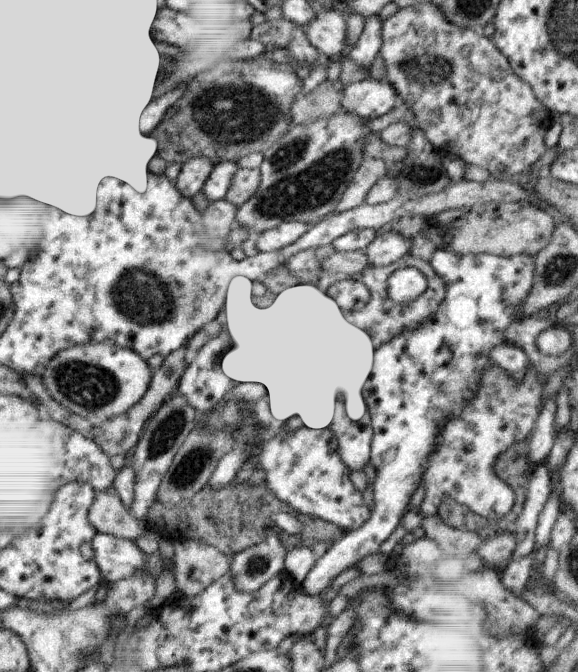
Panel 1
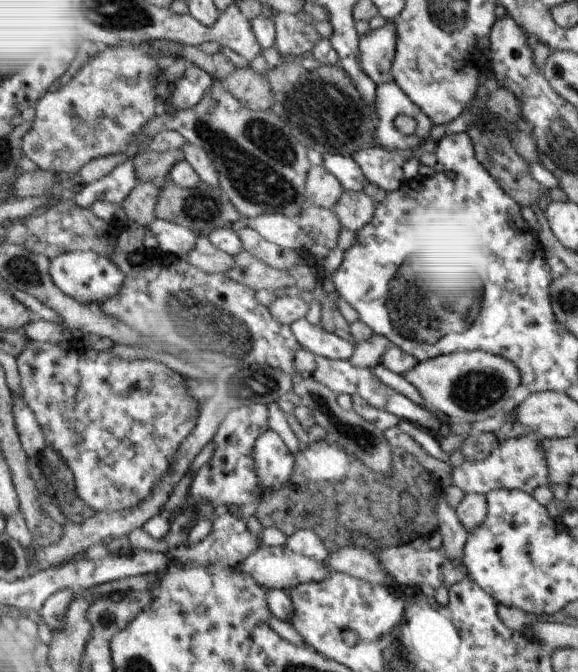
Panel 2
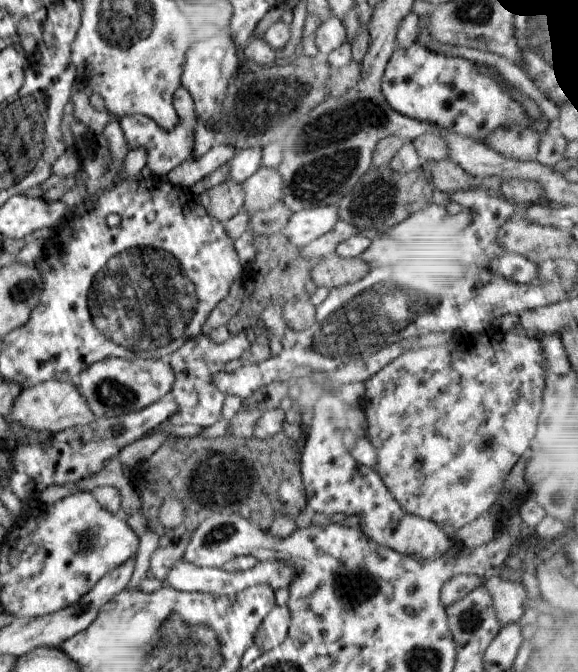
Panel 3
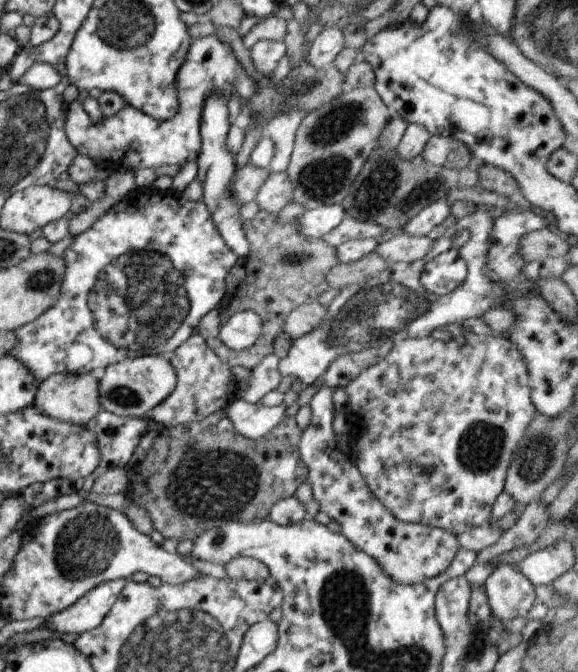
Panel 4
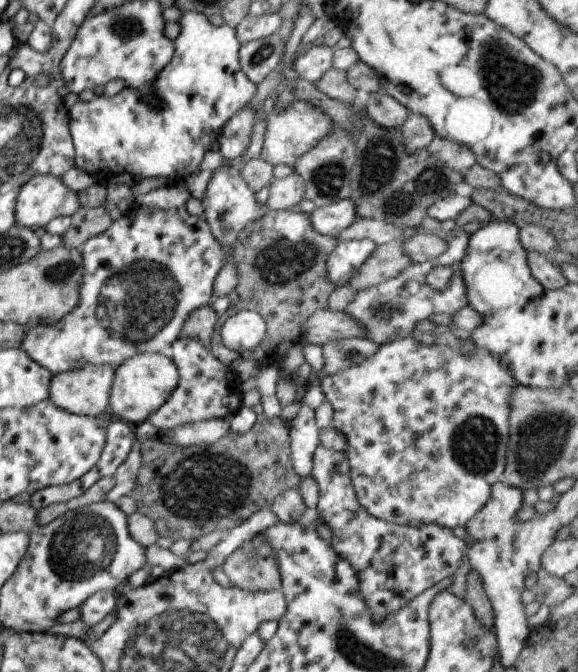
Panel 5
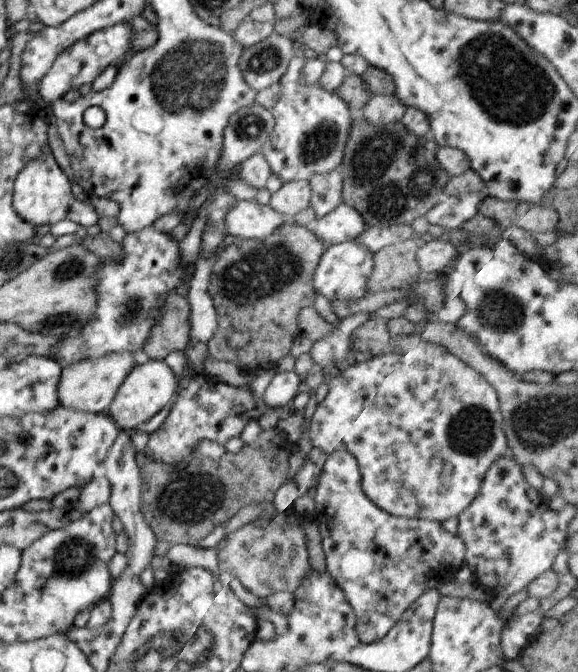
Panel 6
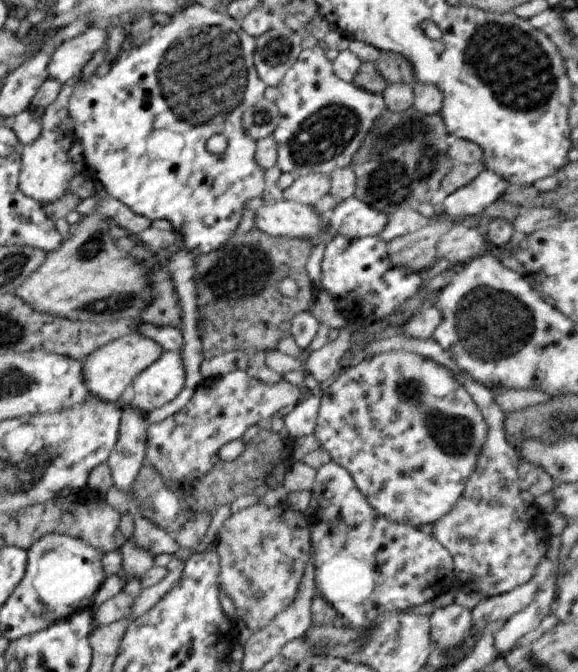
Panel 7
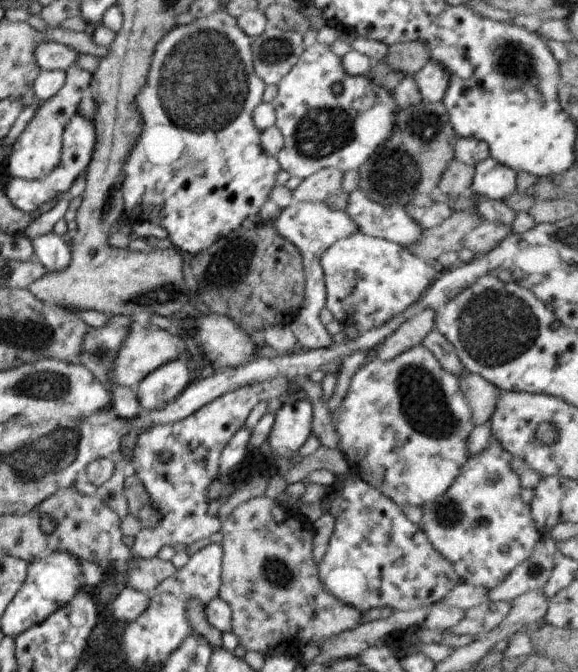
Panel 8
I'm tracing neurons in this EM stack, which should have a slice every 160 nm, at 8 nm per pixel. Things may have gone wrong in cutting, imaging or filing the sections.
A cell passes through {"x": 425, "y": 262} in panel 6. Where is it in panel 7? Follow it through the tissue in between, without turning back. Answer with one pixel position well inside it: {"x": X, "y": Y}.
{"x": 461, "y": 243}

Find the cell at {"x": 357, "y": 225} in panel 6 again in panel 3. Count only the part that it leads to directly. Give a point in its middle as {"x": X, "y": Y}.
{"x": 307, "y": 226}

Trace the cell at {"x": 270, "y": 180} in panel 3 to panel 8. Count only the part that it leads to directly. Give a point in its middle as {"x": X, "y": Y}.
{"x": 319, "y": 187}

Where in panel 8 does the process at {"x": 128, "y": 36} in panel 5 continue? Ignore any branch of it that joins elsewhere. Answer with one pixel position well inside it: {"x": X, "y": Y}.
{"x": 50, "y": 56}

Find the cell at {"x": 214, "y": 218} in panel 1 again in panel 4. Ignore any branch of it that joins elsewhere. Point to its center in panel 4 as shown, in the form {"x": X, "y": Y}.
{"x": 248, "y": 182}

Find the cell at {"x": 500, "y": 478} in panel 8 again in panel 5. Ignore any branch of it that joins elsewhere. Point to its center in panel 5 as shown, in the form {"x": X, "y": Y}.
{"x": 504, "y": 552}

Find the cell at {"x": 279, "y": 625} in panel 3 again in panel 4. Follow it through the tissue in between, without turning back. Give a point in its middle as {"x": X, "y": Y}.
{"x": 262, "y": 638}

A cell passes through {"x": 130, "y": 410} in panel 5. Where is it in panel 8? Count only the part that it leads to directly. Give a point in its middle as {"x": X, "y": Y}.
{"x": 165, "y": 385}

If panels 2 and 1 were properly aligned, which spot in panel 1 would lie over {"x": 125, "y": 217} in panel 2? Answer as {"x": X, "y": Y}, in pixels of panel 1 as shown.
{"x": 452, "y": 217}

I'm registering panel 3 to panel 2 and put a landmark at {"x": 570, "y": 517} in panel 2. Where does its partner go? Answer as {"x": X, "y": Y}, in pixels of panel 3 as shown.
{"x": 7, "y": 517}

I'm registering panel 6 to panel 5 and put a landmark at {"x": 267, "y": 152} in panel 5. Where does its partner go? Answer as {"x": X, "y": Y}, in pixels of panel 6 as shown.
{"x": 261, "y": 160}

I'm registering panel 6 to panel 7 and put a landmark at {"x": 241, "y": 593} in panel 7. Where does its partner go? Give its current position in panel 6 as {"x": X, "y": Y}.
{"x": 247, "y": 585}

